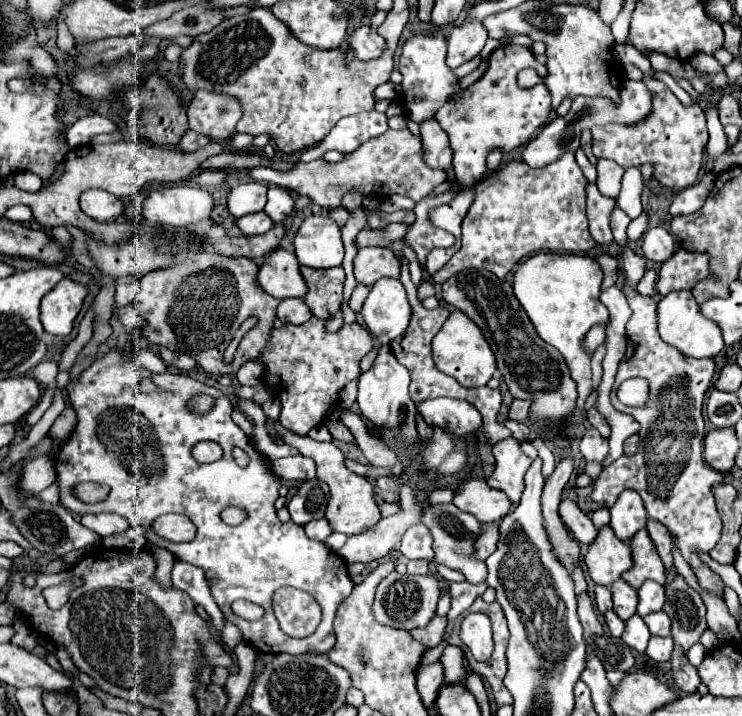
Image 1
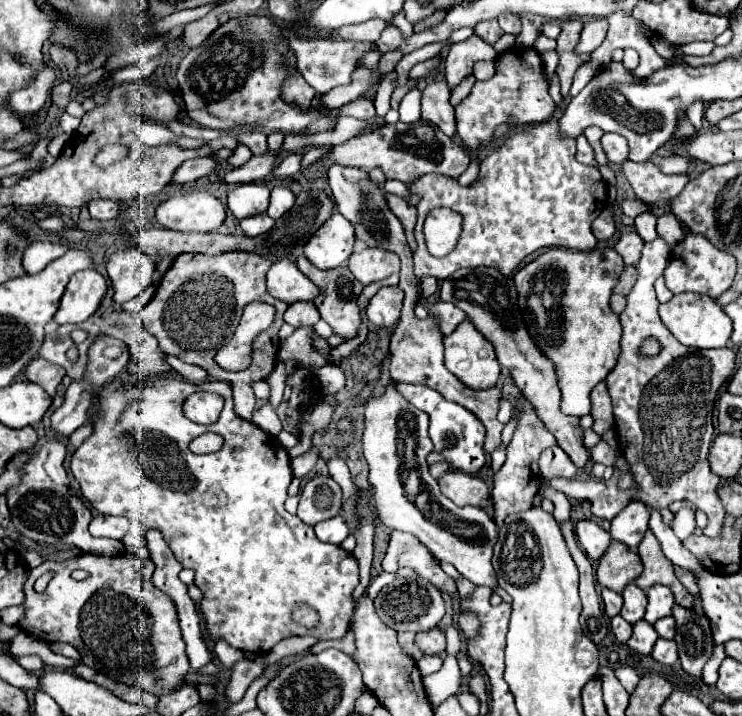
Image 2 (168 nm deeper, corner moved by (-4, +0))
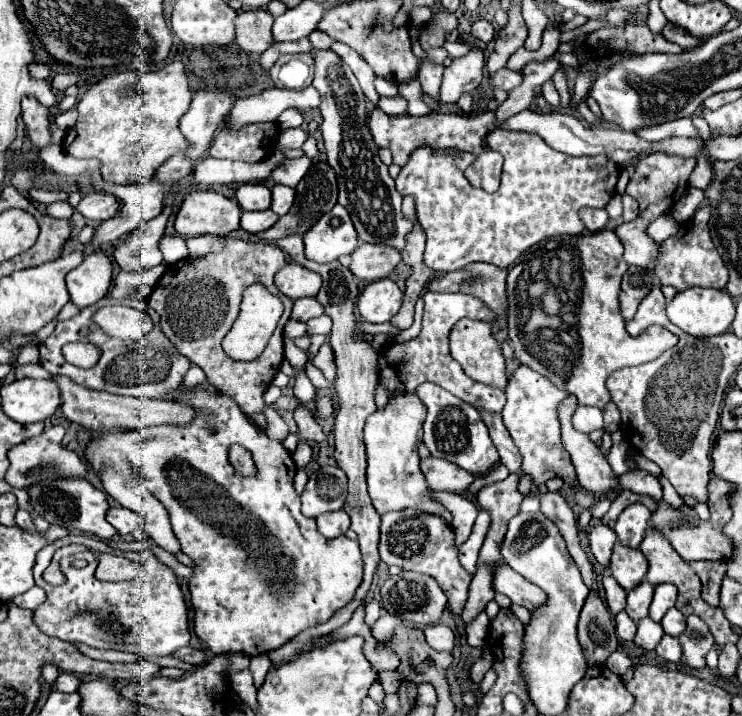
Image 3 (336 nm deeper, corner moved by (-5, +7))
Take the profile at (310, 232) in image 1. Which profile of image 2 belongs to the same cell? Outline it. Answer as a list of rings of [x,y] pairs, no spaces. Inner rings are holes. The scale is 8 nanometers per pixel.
[[[335,213],[319,231],[307,241],[305,245],[305,257],[317,267],[317,269],[335,269],[341,263],[349,259],[353,253],[355,233],[351,223]]]

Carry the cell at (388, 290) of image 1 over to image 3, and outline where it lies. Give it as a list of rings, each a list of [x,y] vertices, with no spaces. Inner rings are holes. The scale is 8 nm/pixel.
[[[390,278],[376,280],[358,298],[358,312],[366,322],[390,322],[402,306],[402,290]]]

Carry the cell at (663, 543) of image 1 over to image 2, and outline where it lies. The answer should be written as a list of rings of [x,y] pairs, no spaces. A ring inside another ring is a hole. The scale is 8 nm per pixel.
[[[675,567],[675,575],[679,577],[679,581],[689,589],[689,593],[693,593],[695,597],[699,597],[699,587],[697,587],[697,577],[695,577],[695,573],[691,573],[691,571],[687,571],[687,569],[683,569],[683,567]]]

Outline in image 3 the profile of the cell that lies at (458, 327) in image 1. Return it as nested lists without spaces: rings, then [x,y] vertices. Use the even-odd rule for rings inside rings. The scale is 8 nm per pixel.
[[[468,318],[456,322],[450,332],[450,354],[472,380],[488,386],[496,386],[496,388],[506,388],[508,382],[506,382],[504,356],[500,352],[498,340],[492,336],[492,328],[488,322],[468,320]]]

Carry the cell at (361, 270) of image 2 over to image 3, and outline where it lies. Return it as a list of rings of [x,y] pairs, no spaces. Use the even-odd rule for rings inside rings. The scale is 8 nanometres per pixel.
[[[362,244],[352,252],[350,270],[358,280],[380,280],[386,278],[396,264],[402,260],[400,252],[386,244]]]

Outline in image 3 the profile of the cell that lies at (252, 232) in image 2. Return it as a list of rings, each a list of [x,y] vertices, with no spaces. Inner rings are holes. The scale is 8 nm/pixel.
[[[260,210],[260,212],[242,212],[242,230],[250,234],[258,234],[262,230],[268,230],[272,224],[276,224],[278,216],[272,210]]]

